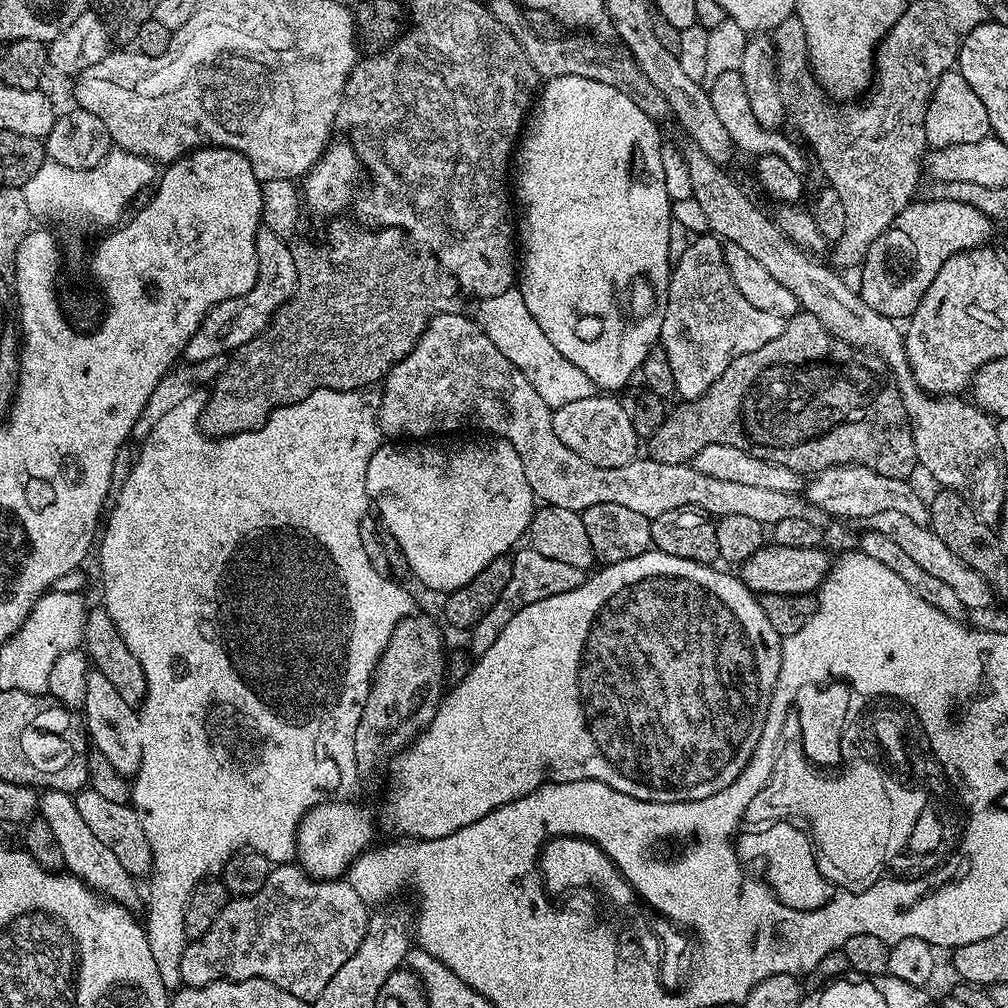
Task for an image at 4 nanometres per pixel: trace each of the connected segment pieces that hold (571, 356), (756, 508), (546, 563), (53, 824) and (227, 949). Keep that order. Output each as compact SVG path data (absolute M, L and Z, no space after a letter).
M553 76L547 81L548 84L543 85L542 91L539 93L538 99L535 101L534 107L530 112L530 119L527 121L526 127L522 132L522 139L519 141L518 147L514 152L514 196L520 199L520 208L524 211L524 240L522 236L522 267L518 272L518 287L522 294L522 300L526 302L526 310L530 310L530 314L534 314L534 322L538 322L542 326L542 334L546 334L546 338L550 338L550 342L554 342L554 348L558 350L558 354L562 354L564 358L570 362L574 362L574 366L578 366L578 370L586 373L600 390L616 390L612 388L620 388L628 379L631 378L632 372L639 373L644 367L644 359L652 353L653 348L657 345L662 330L662 318L664 317L664 309L662 307L661 295L662 290L667 289L668 278L670 275L670 256L668 260L668 243L672 240L672 228L674 229L674 221L672 218L672 202L673 197L669 196L666 190L666 178L662 171L662 139L660 140L660 132L656 129L656 124L649 113L644 112L626 92L618 90L614 86L606 86L606 82L594 82L594 78L578 78L577 76Z
M441 311L432 317L426 330L418 338L404 358L396 361L382 381L384 393L378 399L378 419L380 430L388 438L432 438L435 432L460 432L463 428L481 428L484 432L493 432L493 437L505 440L514 450L518 450L518 458L522 458L522 470L526 474L526 482L530 482L530 490L537 501L548 506L562 506L562 510L584 512L590 506L598 506L598 502L614 502L617 506L626 506L649 518L658 514L666 514L679 508L698 508L701 512L719 518L726 514L742 514L754 518L758 523L771 526L782 522L782 518L799 516L805 511L805 501L797 493L782 490L766 490L759 486L746 486L739 482L724 482L722 478L712 478L710 474L702 474L688 464L663 464L651 458L631 460L621 468L599 468L574 454L566 442L554 434L552 421L553 409L530 386L528 379L521 374L486 338L479 324L471 315L459 316L456 312Z
M520 546L511 553L512 565L510 566L510 582L506 582L506 590L502 590L502 595L498 597L498 602L490 606L490 611L470 629L472 644L470 648L473 653L479 654L490 650L494 646L494 638L502 634L506 622L522 610L530 606L530 602L542 602L546 598L554 598L554 594L570 594L570 590L578 590L586 579L585 569L578 566L569 566L567 562L558 562L555 558L546 558L538 554L531 546Z
M45 791L38 800L38 816L54 834L58 846L62 849L65 869L71 875L82 881L93 892L107 898L111 903L120 905L121 908L136 910L139 904L141 907L142 892L141 889L140 892L136 889L137 881L126 870L126 866L118 862L117 856L91 833L82 819L75 799L69 793Z
M295 863L275 865L270 878L266 878L266 886L262 886L258 894L229 899L214 926L210 926L202 938L184 947L180 983L190 988L201 988L219 980L265 980L286 990L286 994L294 994L294 998L311 1002L326 990L326 982L346 963L346 958L362 946L369 915L369 904L358 898L354 886L350 886L347 879L313 880Z

